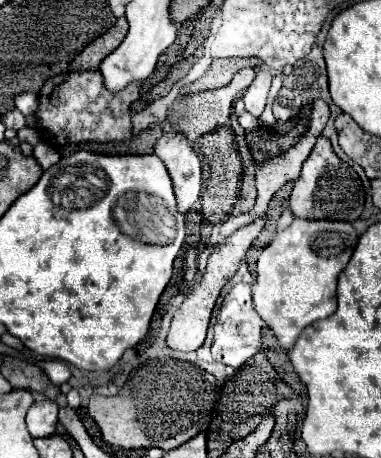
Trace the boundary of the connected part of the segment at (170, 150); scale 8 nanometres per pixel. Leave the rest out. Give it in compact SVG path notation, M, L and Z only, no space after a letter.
M182 134L162 136L154 154L164 162L178 202L178 210L186 214L200 200L202 194L202 164L190 142Z

